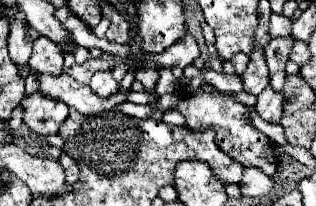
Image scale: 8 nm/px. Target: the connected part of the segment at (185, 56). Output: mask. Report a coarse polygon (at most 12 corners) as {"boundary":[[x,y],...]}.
{"boundary":[[186,32],[162,54],[148,54],[146,68],[184,68],[200,56]]}

